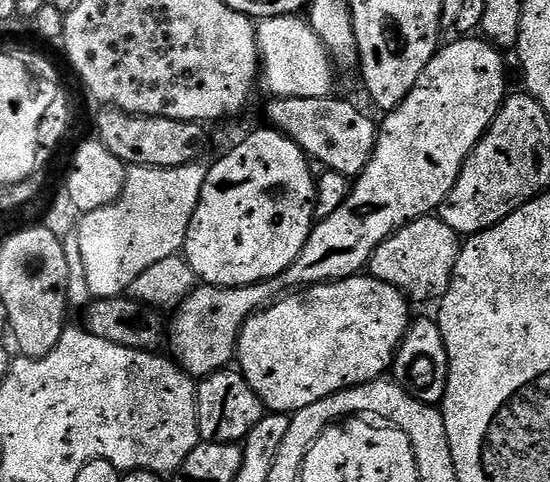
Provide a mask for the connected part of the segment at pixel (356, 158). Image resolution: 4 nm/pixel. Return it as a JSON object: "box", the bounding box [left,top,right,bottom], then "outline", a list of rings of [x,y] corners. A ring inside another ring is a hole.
{"box":[268,98,378,177],"outline":[[[273,98],[268,107],[268,119],[272,122],[269,124],[288,139],[293,139],[309,160],[321,163],[321,168],[356,177],[372,159],[372,151],[376,148],[378,123],[370,116],[363,115],[354,104],[336,98]]]}

